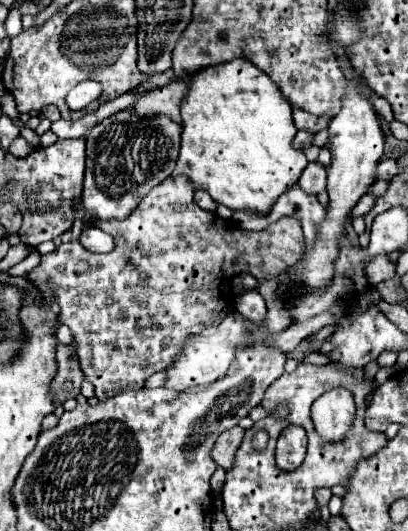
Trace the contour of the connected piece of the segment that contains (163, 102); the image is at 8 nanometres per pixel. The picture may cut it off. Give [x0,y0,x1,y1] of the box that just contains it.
[135,80,187,122]

